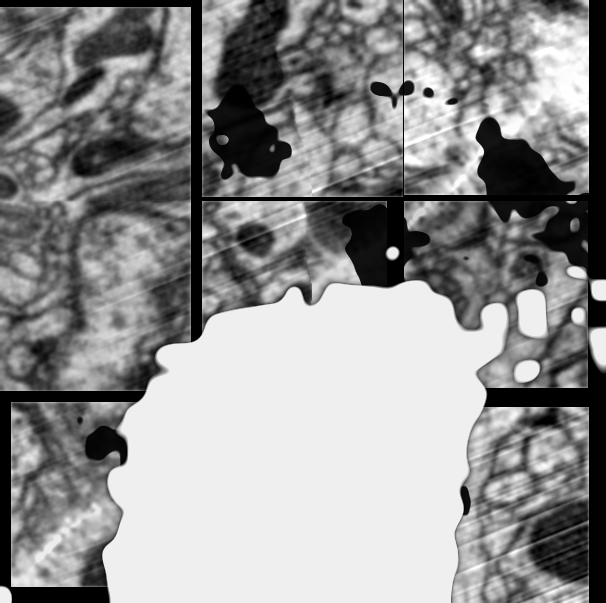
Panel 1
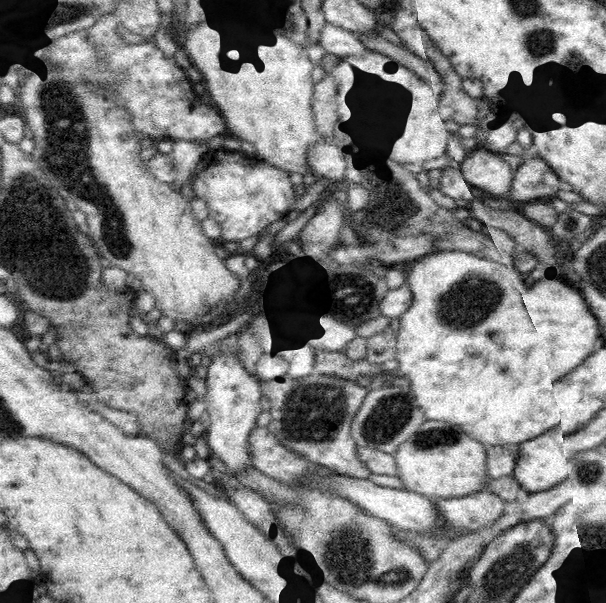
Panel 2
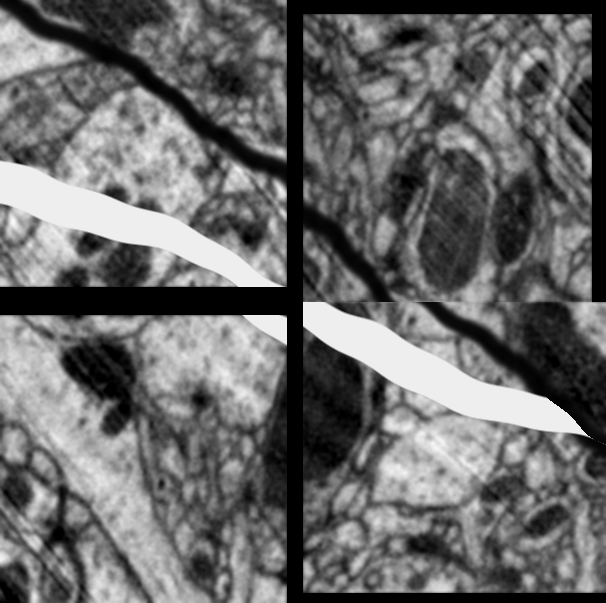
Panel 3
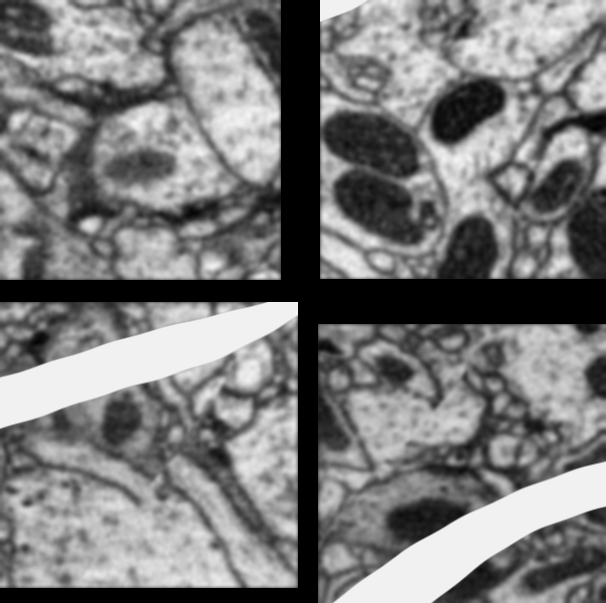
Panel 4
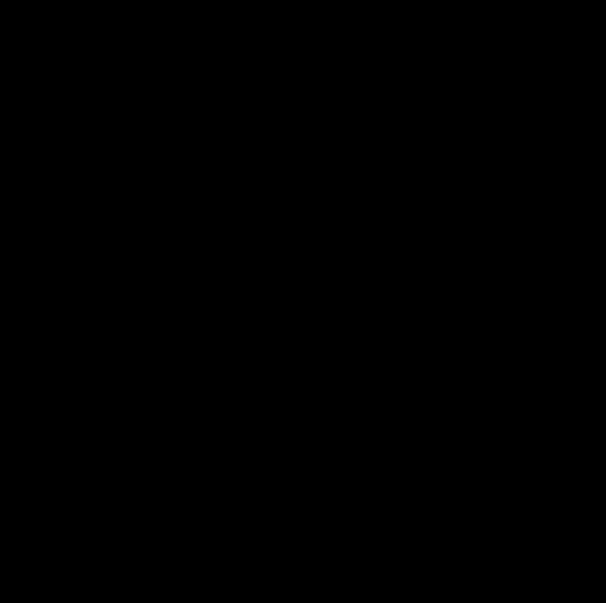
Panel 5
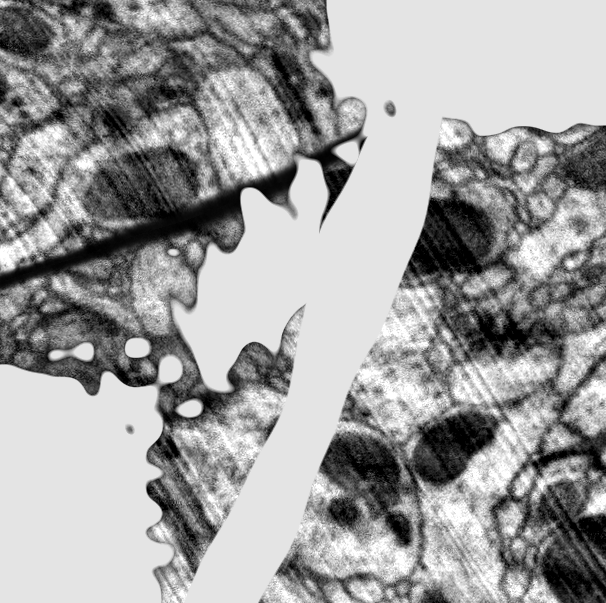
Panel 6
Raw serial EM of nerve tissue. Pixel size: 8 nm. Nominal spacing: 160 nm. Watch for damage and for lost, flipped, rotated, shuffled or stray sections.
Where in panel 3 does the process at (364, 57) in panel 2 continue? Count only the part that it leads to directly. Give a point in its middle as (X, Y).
(440, 464)

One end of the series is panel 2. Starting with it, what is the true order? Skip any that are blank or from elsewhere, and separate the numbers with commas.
2, 4, 6, 3, 1

